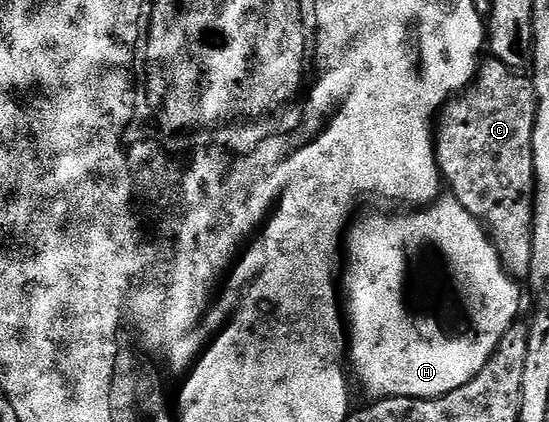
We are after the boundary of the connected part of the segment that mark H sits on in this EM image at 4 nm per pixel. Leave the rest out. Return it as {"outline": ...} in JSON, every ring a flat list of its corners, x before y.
{"outline":[[439,197,434,200,433,203,429,204,425,209,414,209,411,215,385,215,382,211,374,211,371,215,359,214,357,218,351,222,348,230,344,235,344,255,350,258,350,268,346,271,346,287,344,283,344,295,350,298,350,311,348,307,348,357,352,362,352,371,356,376,358,374,358,379,362,382,362,387,371,396,371,400,377,401,380,399,389,399,390,396,395,395,396,397,408,397,409,399,438,399,442,395,447,395,452,393,456,389,460,389,464,385,468,385,468,381,472,381,476,377,476,373,480,373,480,369,484,369,484,365,492,357,492,353,496,349,496,345,500,345,500,337,504,337,504,333,516,322,519,318,518,306,522,303,522,295,518,292,519,284,505,271,502,267,502,262,500,257,496,253,493,243,490,241,490,236,486,233,486,228,481,220,477,219,468,213,468,209,464,209,464,205,460,205,460,201,454,199,453,197]]}

